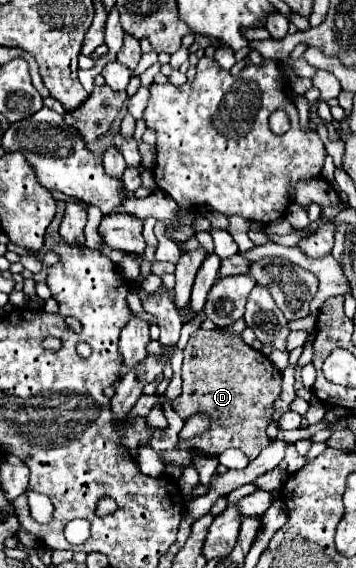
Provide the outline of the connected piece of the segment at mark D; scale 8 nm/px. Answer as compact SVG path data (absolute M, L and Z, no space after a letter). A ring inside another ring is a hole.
M199 328L184 350L182 380L182 394L172 400L172 408L184 422L194 414L204 412L210 416L210 426L206 432L190 440L178 438L178 448L206 456L220 456L228 448L238 448L248 456L248 460L258 458L270 442L266 436L266 424L272 414L272 404L280 396L282 374L276 372L274 376L272 362L262 352L244 344L239 335L225 334L219 328ZM224 350L228 360L216 360L218 354L224 354Z

